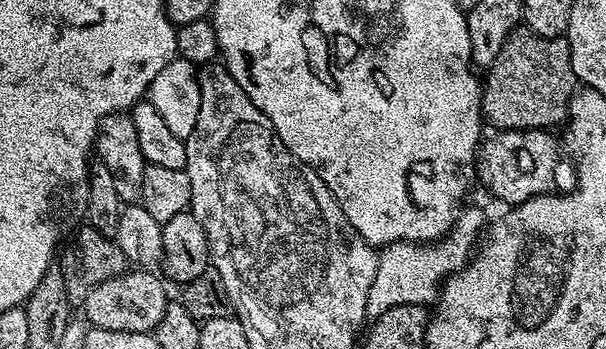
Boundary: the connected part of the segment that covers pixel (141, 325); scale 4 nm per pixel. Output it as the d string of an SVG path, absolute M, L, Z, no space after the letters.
M126 270L122 275L94 286L82 302L83 319L91 327L102 330L155 333L158 322L162 320L162 314L166 314L166 306L170 303L170 296L164 289L165 281L156 275L152 270Z

